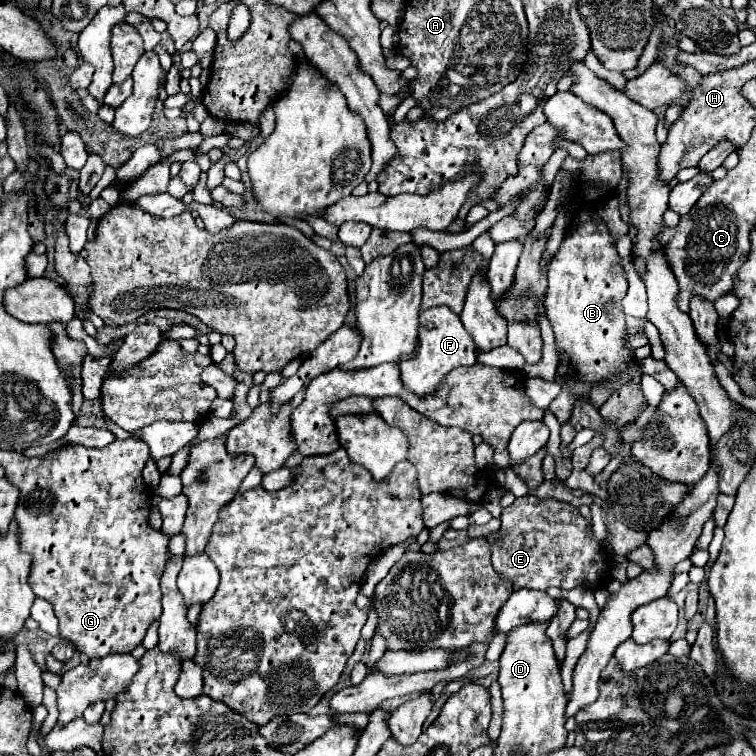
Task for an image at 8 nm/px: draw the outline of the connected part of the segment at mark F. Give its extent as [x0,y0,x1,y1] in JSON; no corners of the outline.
[400,307,476,395]

